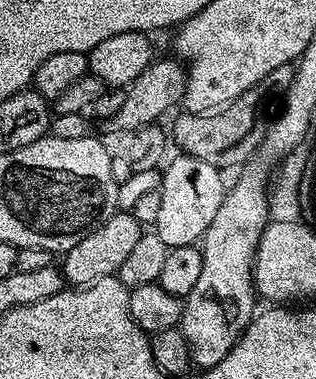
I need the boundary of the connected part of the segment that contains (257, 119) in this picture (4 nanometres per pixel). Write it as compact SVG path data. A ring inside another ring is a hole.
M290 64L277 66L277 70L265 74L265 78L257 82L257 86L245 90L245 94L241 94L236 100L231 100L214 112L180 111L181 114L176 118L175 125L169 128L174 147L176 144L179 147L176 149L180 153L201 158L201 162L209 162L209 166L214 168L238 169L258 152L259 143L267 132L267 125L273 119L273 109L289 90L294 74L294 67Z

